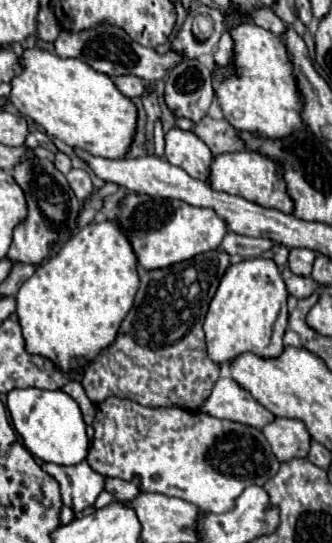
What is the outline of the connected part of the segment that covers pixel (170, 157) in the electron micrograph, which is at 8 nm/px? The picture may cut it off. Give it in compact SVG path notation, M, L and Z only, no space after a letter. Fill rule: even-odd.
M172 128L166 134L166 160L186 170L192 178L206 184L210 182L210 164L214 156L194 132L180 132L178 128Z

